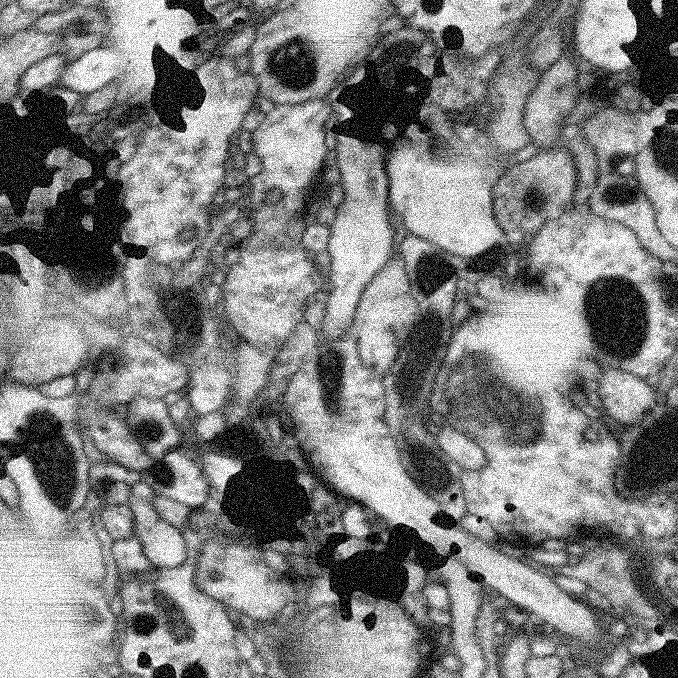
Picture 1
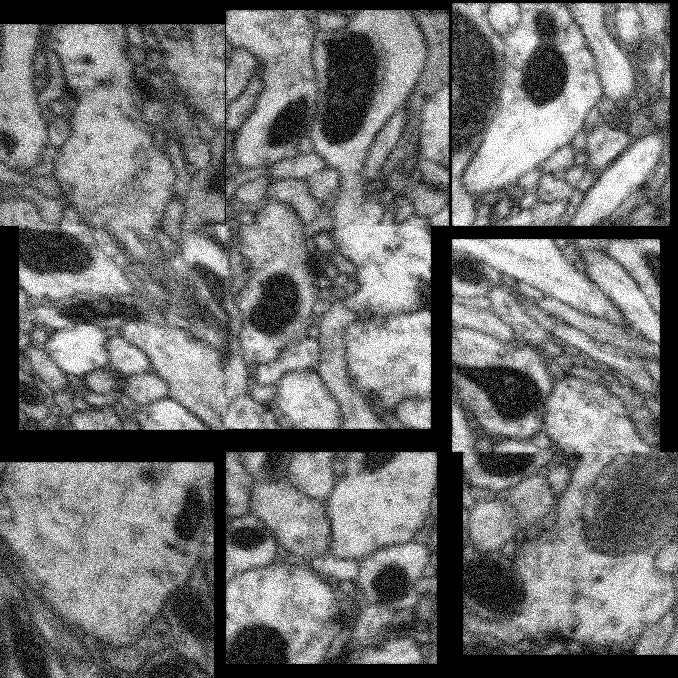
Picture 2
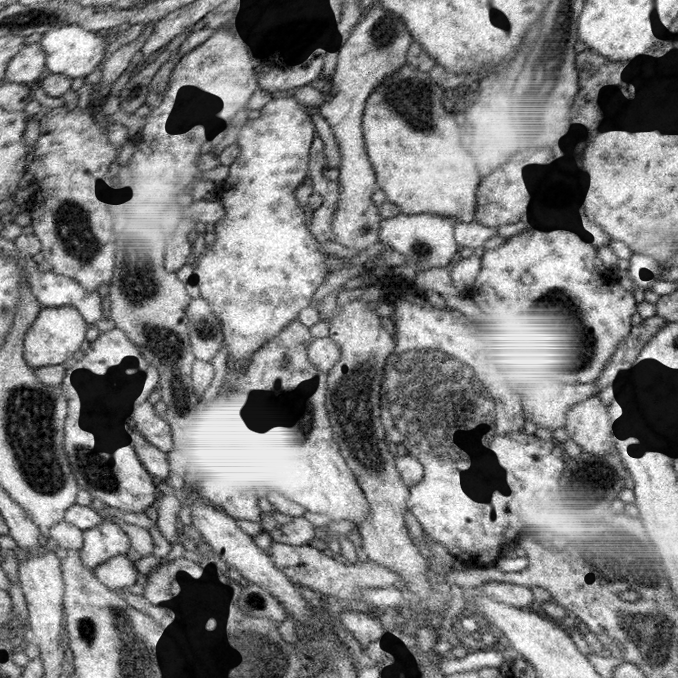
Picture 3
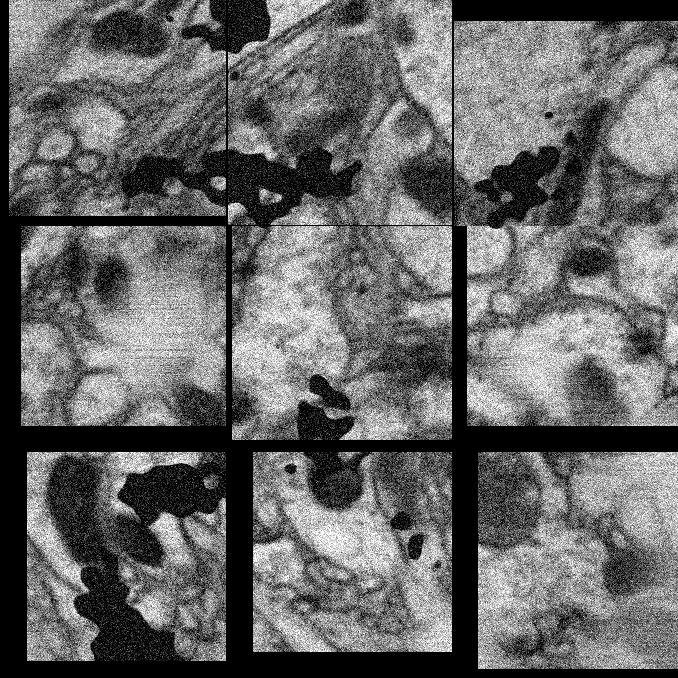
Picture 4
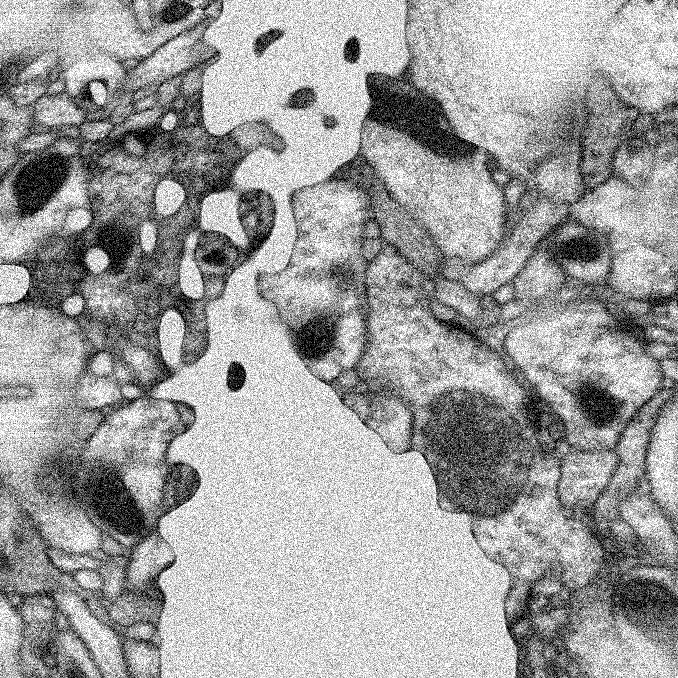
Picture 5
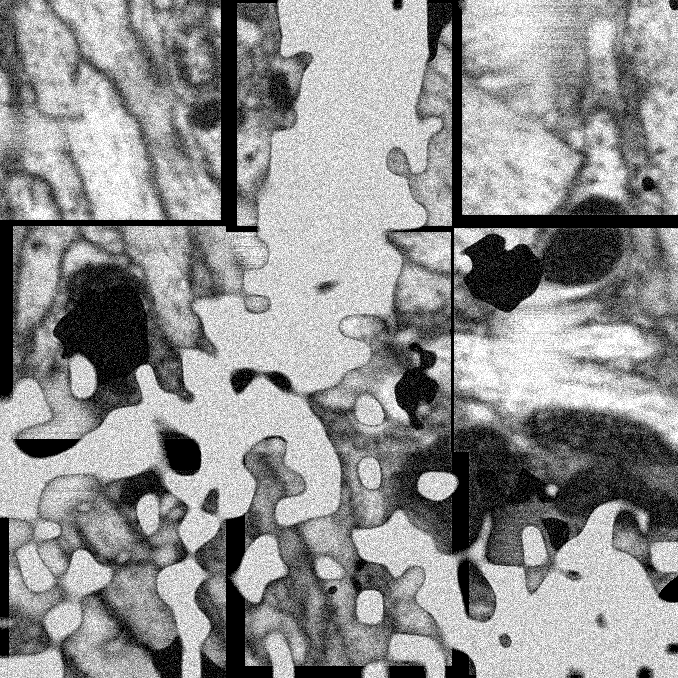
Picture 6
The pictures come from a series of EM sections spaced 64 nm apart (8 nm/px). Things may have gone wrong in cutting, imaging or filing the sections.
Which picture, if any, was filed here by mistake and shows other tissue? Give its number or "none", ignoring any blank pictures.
6

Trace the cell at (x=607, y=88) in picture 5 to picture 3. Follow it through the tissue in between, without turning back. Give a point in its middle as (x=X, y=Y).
(x=600, y=75)

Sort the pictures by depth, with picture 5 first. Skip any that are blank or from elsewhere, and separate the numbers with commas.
5, 4, 3, 2, 1

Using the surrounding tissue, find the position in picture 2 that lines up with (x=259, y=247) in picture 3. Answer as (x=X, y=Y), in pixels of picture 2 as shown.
(x=114, y=149)

